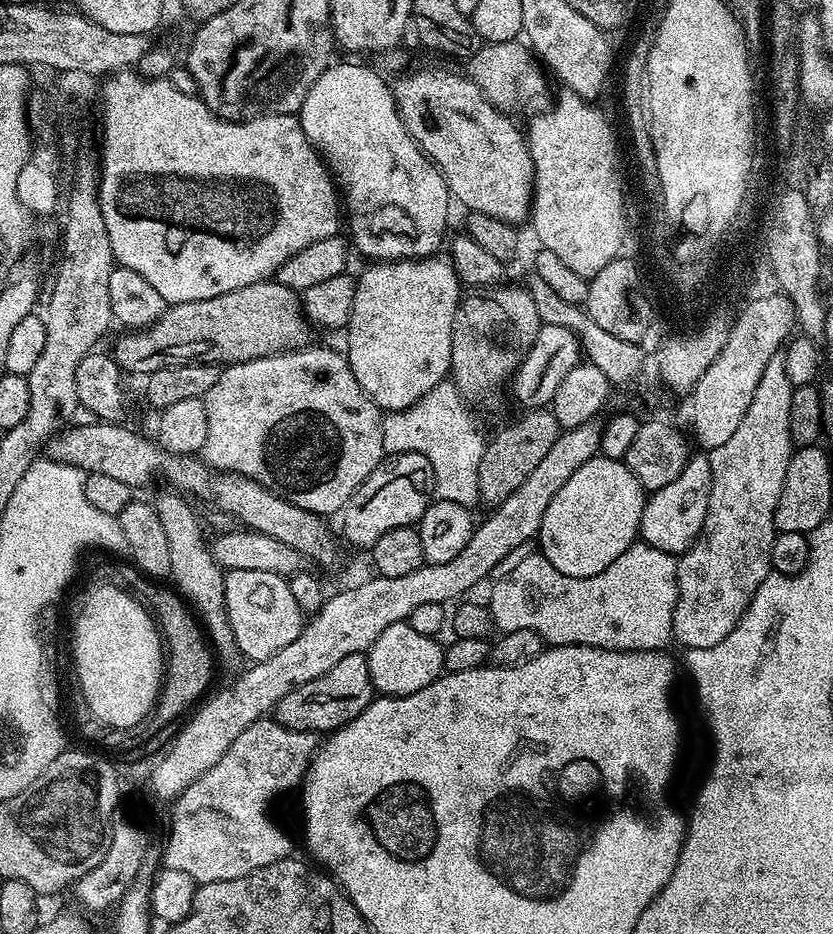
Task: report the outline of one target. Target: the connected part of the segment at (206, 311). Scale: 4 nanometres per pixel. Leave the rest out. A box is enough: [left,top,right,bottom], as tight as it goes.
[110,278,310,374]

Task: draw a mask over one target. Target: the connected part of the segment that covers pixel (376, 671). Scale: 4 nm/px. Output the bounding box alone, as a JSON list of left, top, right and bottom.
[366,622,445,696]

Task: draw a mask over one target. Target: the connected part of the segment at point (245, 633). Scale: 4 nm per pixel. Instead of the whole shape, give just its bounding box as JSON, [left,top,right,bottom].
[224,570,306,661]

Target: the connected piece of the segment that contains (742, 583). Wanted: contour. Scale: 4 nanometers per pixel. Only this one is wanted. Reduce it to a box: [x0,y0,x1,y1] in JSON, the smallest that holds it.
[672,355,794,649]

